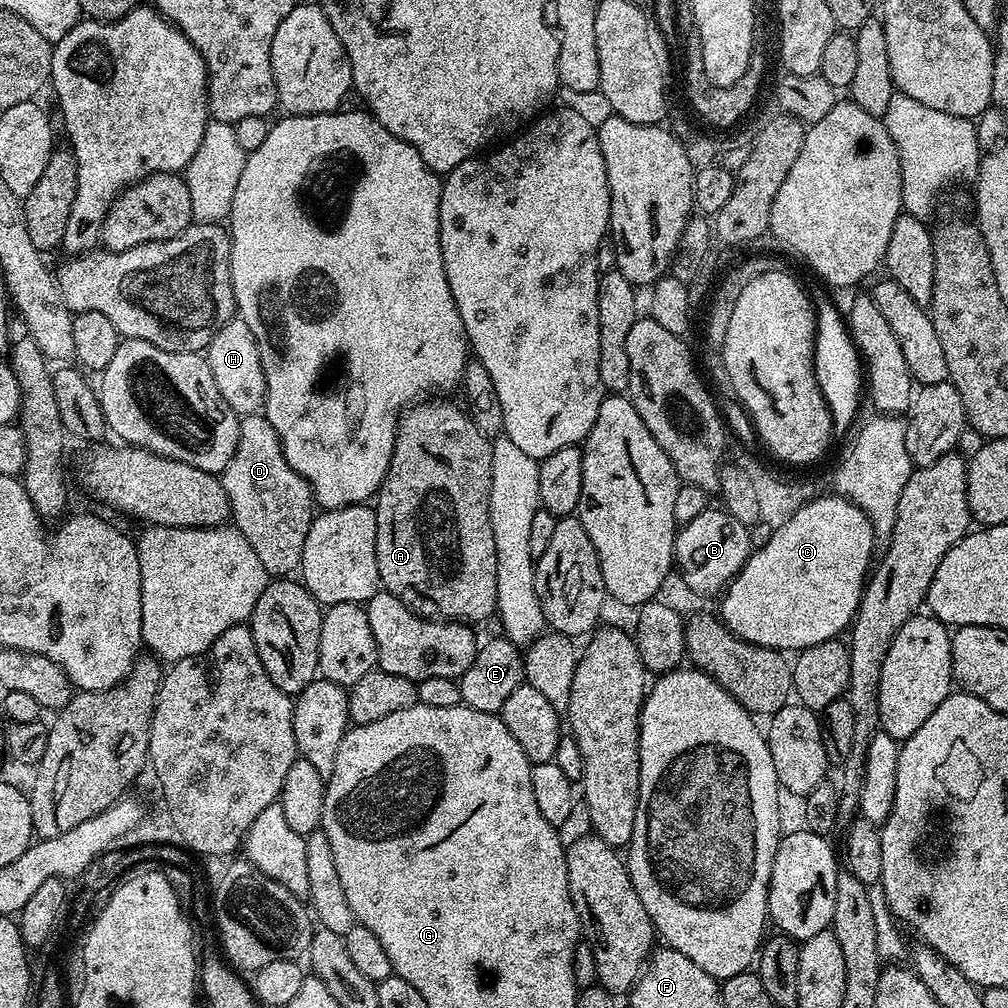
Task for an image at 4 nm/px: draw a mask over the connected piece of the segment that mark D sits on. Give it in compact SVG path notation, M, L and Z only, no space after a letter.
M263 414L241 419L236 453L224 467L222 479L232 504L231 523L254 546L269 577L291 577L300 567L302 546L314 515L314 497L312 487L286 462L278 434Z

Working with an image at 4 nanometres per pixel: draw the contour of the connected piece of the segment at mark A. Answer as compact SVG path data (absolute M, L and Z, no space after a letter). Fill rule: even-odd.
M428 398L417 402L400 417L400 425L396 427L394 454L390 458L390 466L386 470L386 478L380 484L380 491L374 497L376 509L376 557L378 558L378 574L383 591L392 592L408 605L417 616L455 620L457 622L473 622L484 620L496 612L498 598L498 554L494 546L494 530L490 522L490 482L492 481L492 440L484 435L478 426L474 426L472 417L463 407L451 404L448 398Z

